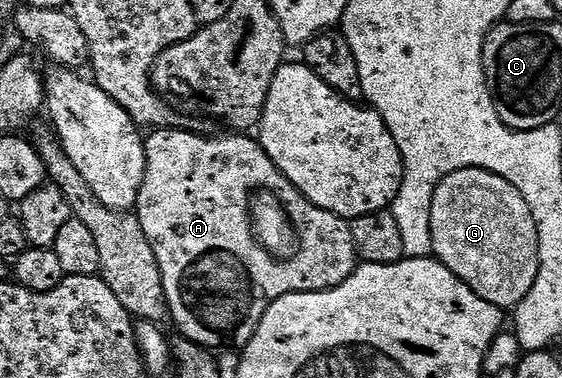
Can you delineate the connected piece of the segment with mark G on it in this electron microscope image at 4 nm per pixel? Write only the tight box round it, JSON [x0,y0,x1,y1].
[430,168,540,310]

